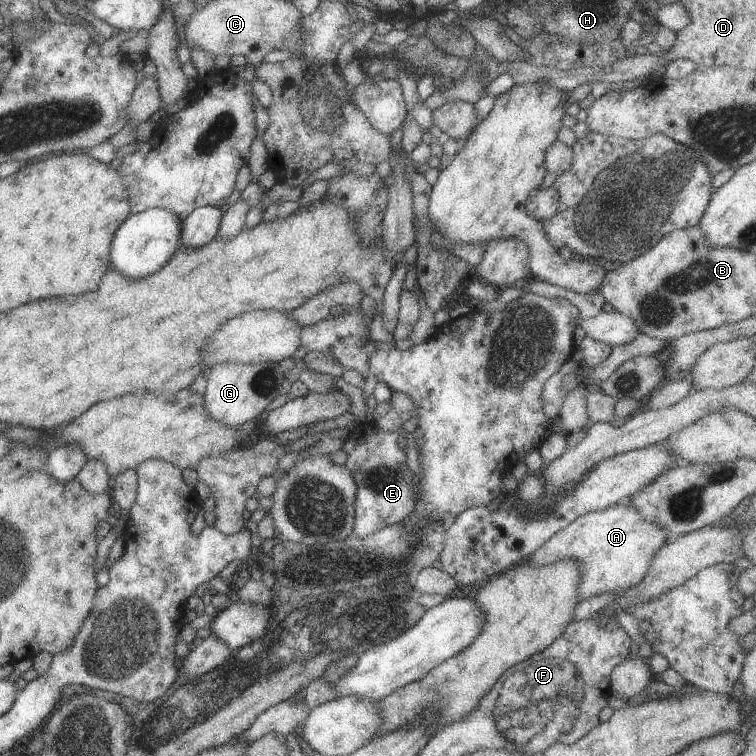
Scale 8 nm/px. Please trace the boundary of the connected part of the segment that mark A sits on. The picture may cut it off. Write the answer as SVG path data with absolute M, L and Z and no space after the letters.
M616 503L601 511L579 516L566 528L551 536L533 552L528 564L547 565L564 559L576 559L581 564L579 600L603 592L615 593L642 582L651 567L656 552L674 538L660 523L644 518L630 503Z

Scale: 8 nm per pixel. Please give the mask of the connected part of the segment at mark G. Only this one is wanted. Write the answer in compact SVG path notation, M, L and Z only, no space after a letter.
M224 361L214 365L206 378L207 391L203 395L209 415L225 426L233 427L256 419L271 402L283 394L282 382L286 380L286 373L276 361L256 364Z

